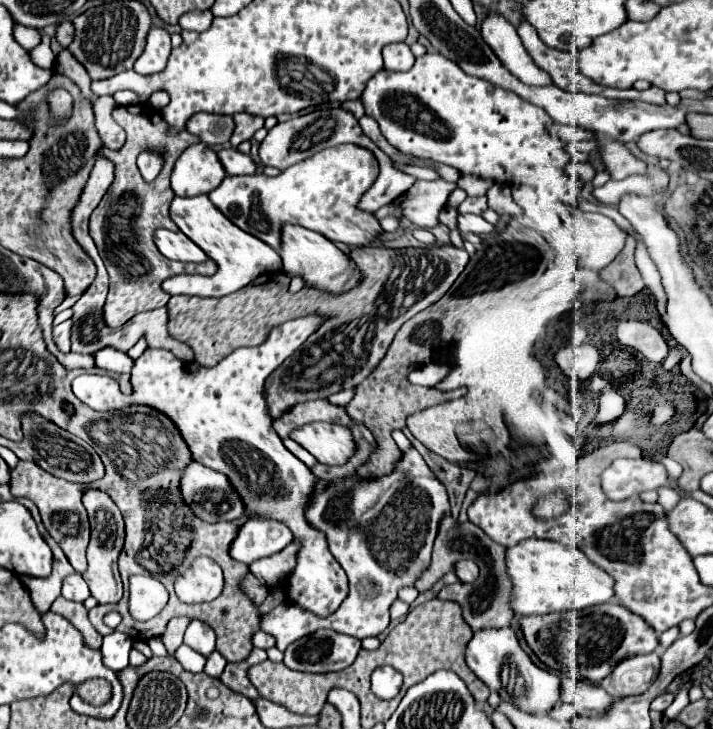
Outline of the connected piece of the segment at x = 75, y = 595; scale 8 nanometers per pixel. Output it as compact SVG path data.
M71 574L63 580L63 596L73 602L85 602L89 598L89 588L81 574Z

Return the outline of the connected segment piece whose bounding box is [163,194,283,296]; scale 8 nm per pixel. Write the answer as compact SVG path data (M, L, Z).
M195 196L195 198L175 198L171 204L171 220L179 226L179 230L189 236L209 258L213 258L219 264L217 274L213 276L196 276L181 274L175 278L169 278L163 288L169 290L169 294L197 294L197 296L225 296L241 286L247 286L257 276L265 272L277 272L283 270L279 254L259 238L243 232L239 226L235 226L229 218L221 214L219 208L215 208L207 196Z

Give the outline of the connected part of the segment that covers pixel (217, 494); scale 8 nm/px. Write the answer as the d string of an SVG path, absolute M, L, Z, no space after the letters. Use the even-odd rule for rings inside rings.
M191 462L183 472L181 494L207 522L235 520L245 512L245 504L229 478L199 462Z

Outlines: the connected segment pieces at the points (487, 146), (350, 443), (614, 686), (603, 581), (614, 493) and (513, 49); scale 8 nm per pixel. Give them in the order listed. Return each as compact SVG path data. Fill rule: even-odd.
M429 52L417 58L415 66L407 72L391 72L383 68L369 80L367 88L361 94L361 100L367 116L379 122L381 134L387 138L387 142L393 144L403 154L417 156L423 160L443 162L457 168L461 174L477 174L493 182L547 188L559 194L559 198L565 204L577 208L577 196L581 184L565 174L565 168L571 162L571 154L565 150L565 142L549 136L547 126L553 120L547 116L547 112L539 110L539 106L523 102L517 94L491 86L487 80L465 74L449 58L437 52Z
M311 422L293 430L291 438L327 466L341 466L357 452L351 428L341 424Z
M657 652L643 654L643 656L631 656L619 662L615 670L599 682L607 694L613 698L643 694L651 682L657 678L661 668L661 658Z
M527 540L519 546L507 548L507 570L513 580L513 600L511 606L515 614L551 614L551 612L563 612L563 610L583 610L595 604L605 604L615 596L615 580L597 564L587 560L587 556L575 546L567 547L561 542L551 540Z
M639 458L639 460L613 460L613 464L601 474L601 484L605 494L611 500L627 500L645 490L657 490L661 486L671 486L679 492L679 486L669 482L667 470L661 462L659 466L647 466L653 460Z
M489 12L481 24L481 34L495 54L499 54L501 62L507 64L519 80L527 82L529 86L553 84L549 82L547 74L543 74L543 70L535 70L535 66L531 66L531 56L523 48L515 26L501 14Z

